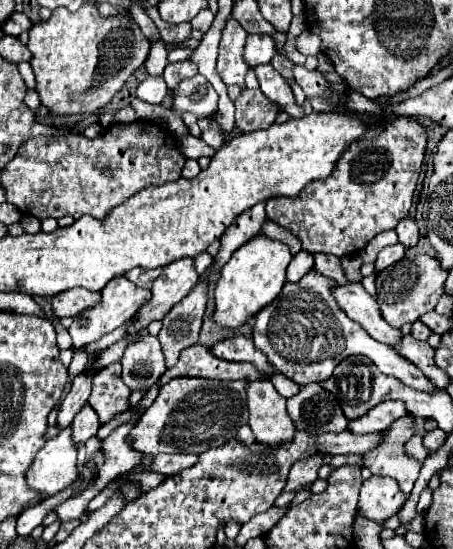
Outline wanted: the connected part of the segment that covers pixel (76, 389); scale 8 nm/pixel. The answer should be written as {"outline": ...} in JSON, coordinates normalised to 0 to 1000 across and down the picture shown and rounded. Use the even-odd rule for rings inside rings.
{"outline":[[[183,676],[174,687],[166,687],[166,694],[157,701],[157,712],[148,716],[148,723],[130,738],[130,752],[126,752],[126,778],[130,781],[152,778],[161,760],[188,738],[192,723],[201,716],[201,690],[205,690],[205,683],[196,683],[192,676]]]}

